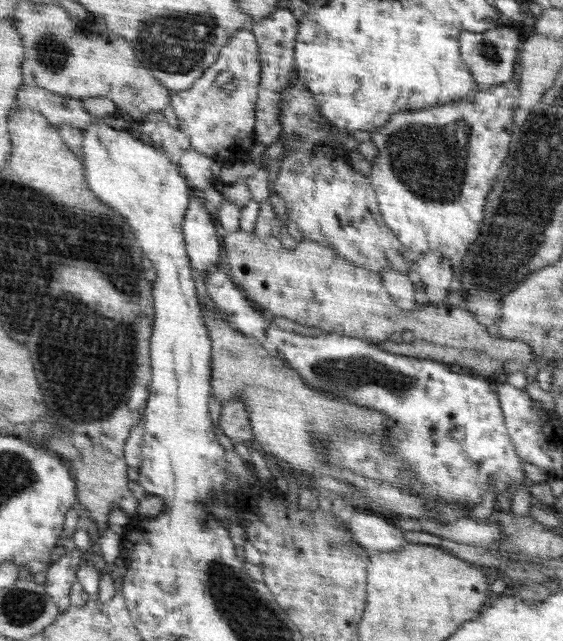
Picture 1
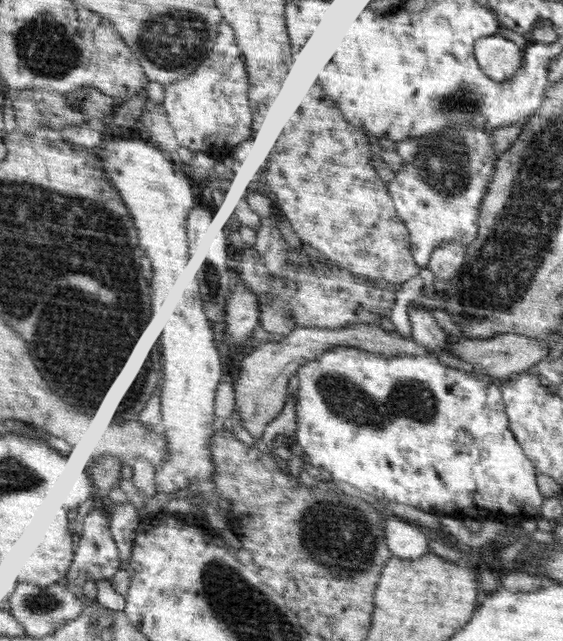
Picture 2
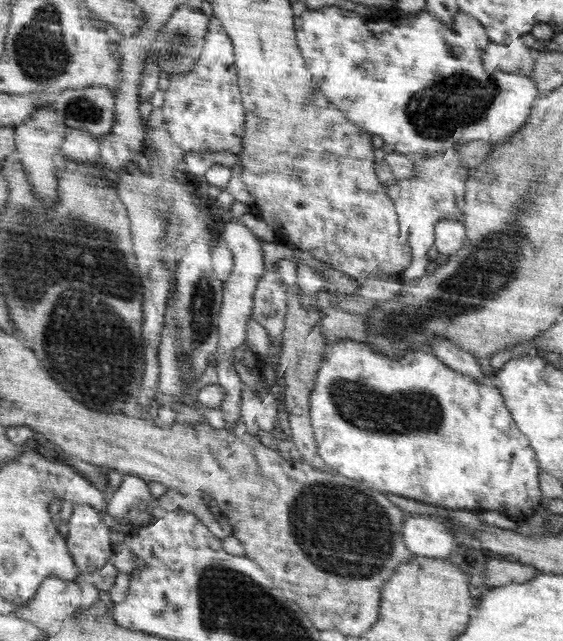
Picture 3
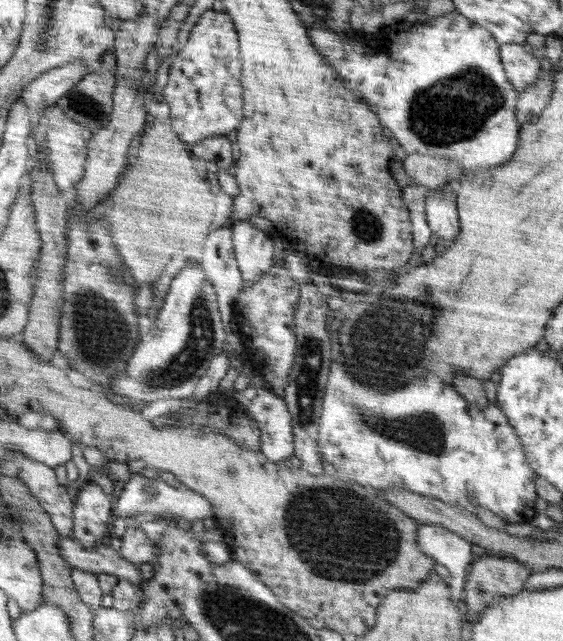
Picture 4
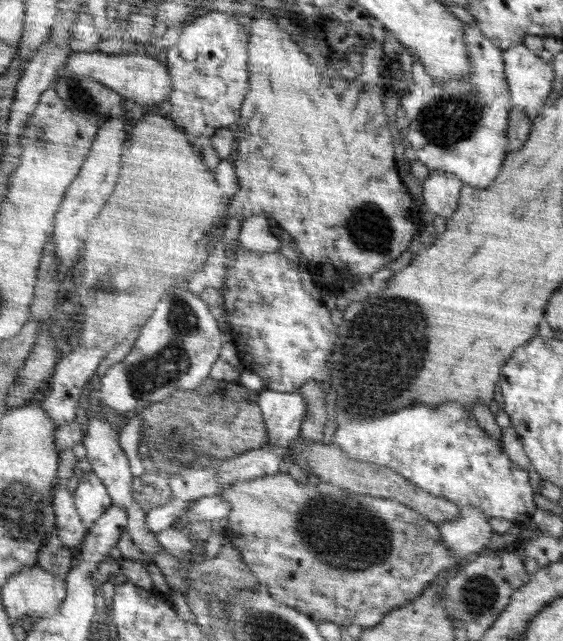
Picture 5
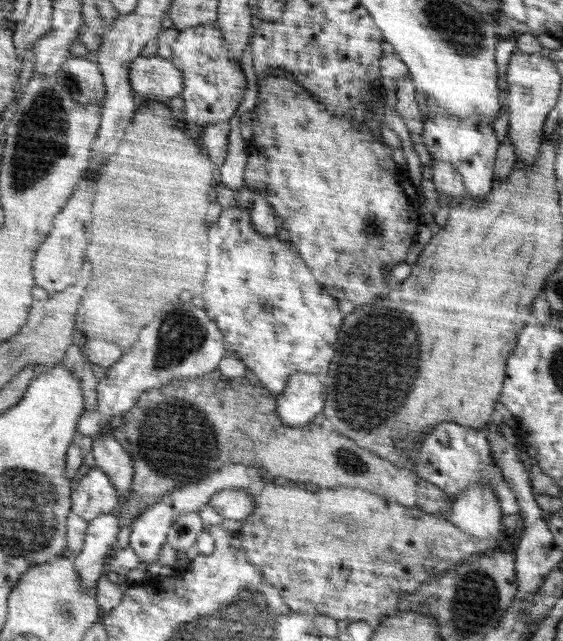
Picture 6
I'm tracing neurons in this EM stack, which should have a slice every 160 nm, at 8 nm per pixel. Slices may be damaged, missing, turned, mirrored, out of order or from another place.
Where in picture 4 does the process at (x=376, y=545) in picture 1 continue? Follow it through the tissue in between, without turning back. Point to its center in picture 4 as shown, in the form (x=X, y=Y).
(x=446, y=548)

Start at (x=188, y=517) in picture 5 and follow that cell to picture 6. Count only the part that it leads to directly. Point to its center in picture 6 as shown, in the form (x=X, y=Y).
(x=237, y=504)

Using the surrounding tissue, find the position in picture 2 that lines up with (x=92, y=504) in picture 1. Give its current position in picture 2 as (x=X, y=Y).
(x=98, y=508)

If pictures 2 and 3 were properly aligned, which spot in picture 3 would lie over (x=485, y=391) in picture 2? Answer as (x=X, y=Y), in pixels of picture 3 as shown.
(x=481, y=381)

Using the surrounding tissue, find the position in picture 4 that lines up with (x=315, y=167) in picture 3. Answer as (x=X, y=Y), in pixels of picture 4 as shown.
(x=319, y=162)

